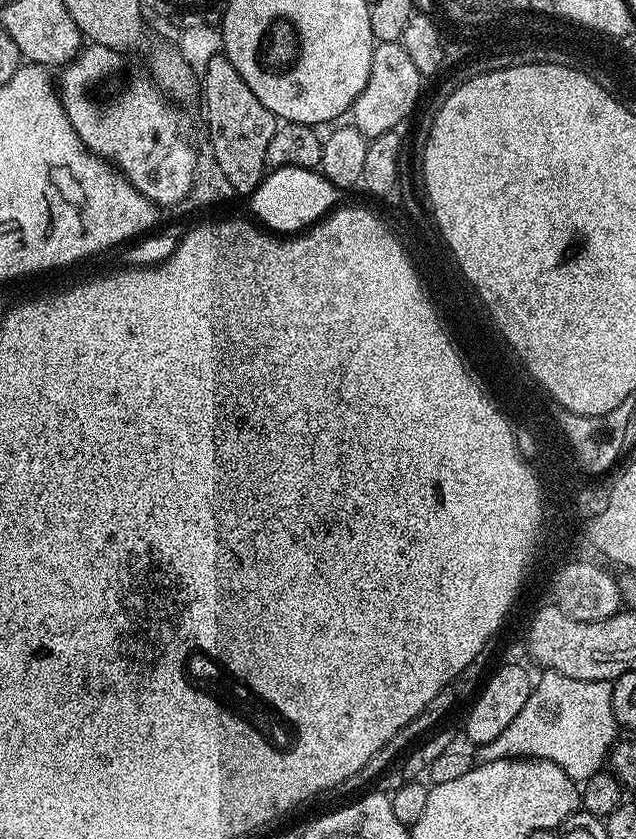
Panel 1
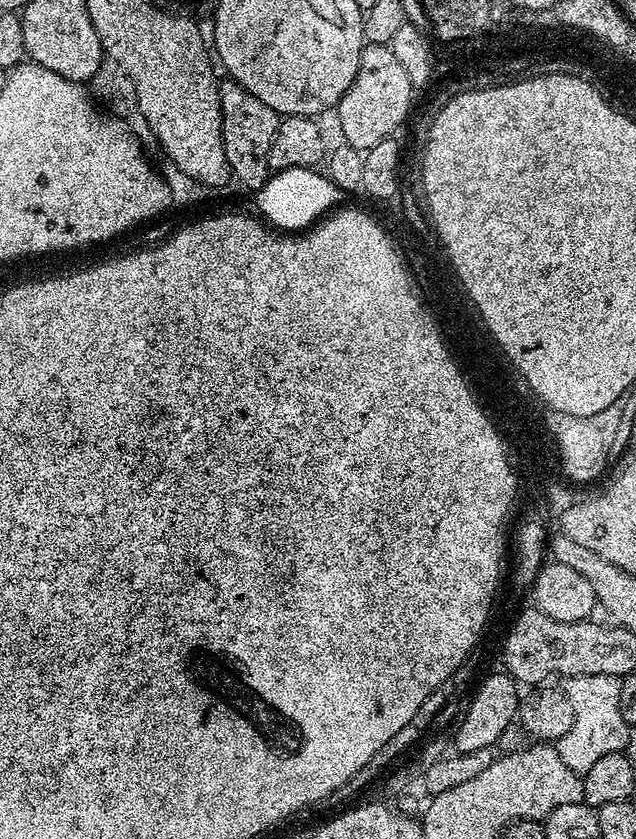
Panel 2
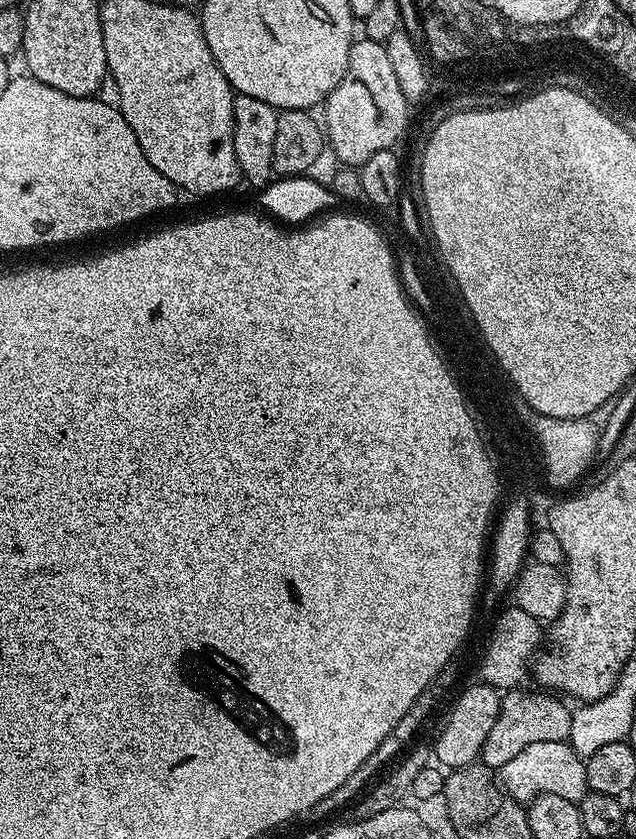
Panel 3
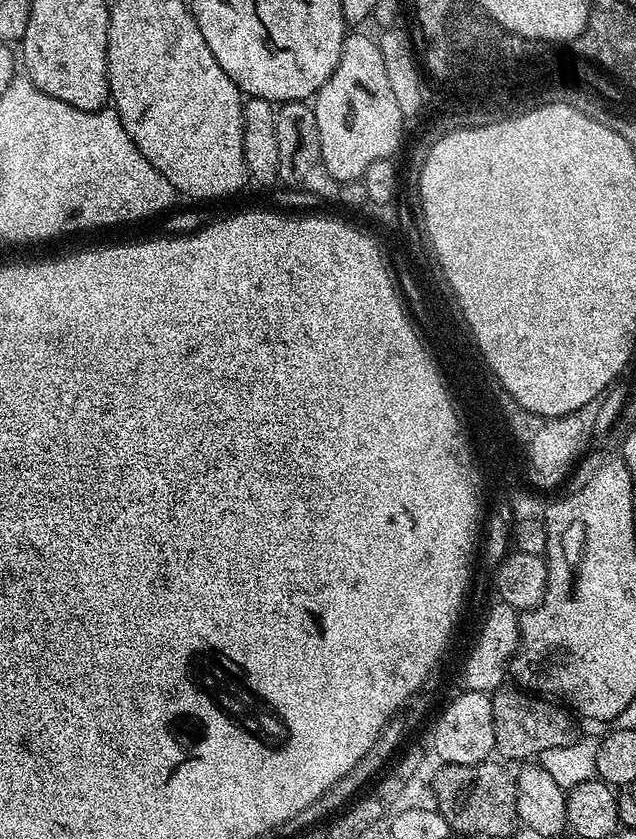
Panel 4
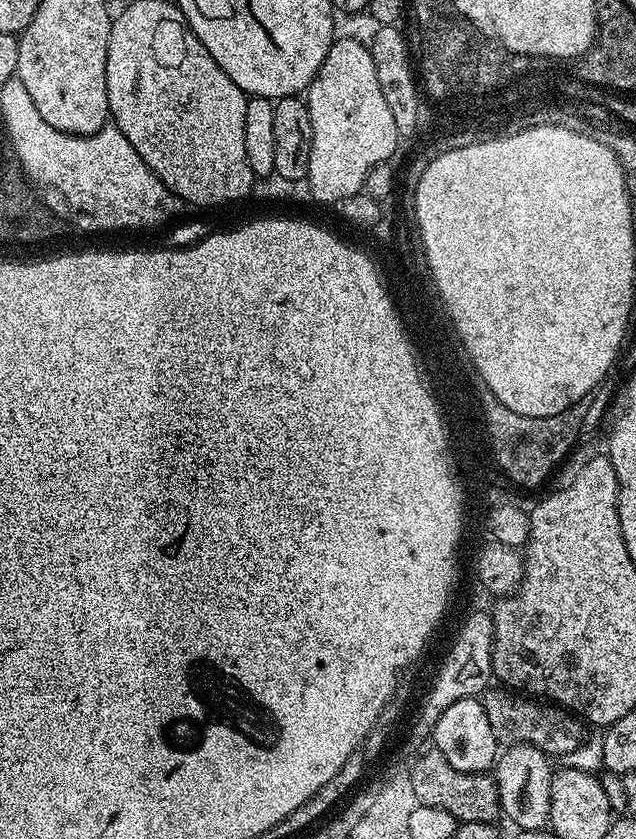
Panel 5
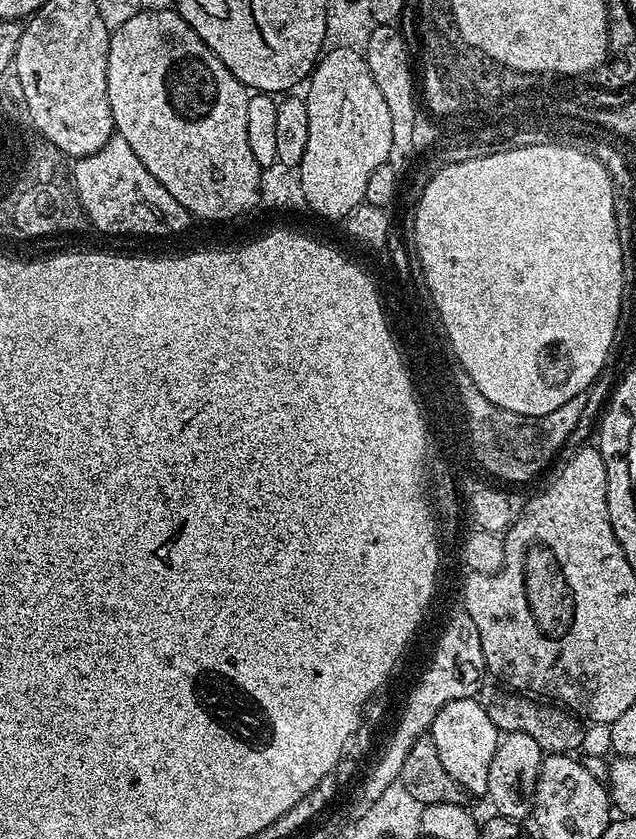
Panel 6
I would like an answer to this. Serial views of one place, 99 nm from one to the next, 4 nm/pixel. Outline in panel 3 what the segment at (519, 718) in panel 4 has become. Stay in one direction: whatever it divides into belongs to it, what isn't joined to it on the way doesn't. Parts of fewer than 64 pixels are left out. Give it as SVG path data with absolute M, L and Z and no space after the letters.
M507 689L501 697L498 721L486 738L480 759L481 763L493 770L503 768L506 762L510 762L519 751L524 750L531 743L542 740L565 741L569 737L572 724L569 708L567 709L558 700L560 698L551 693L542 690L530 692L526 689Z

